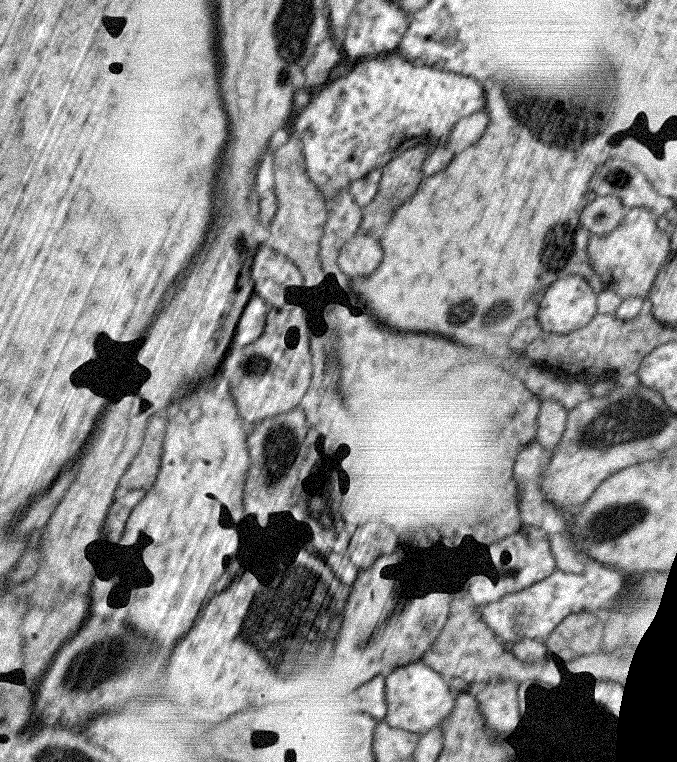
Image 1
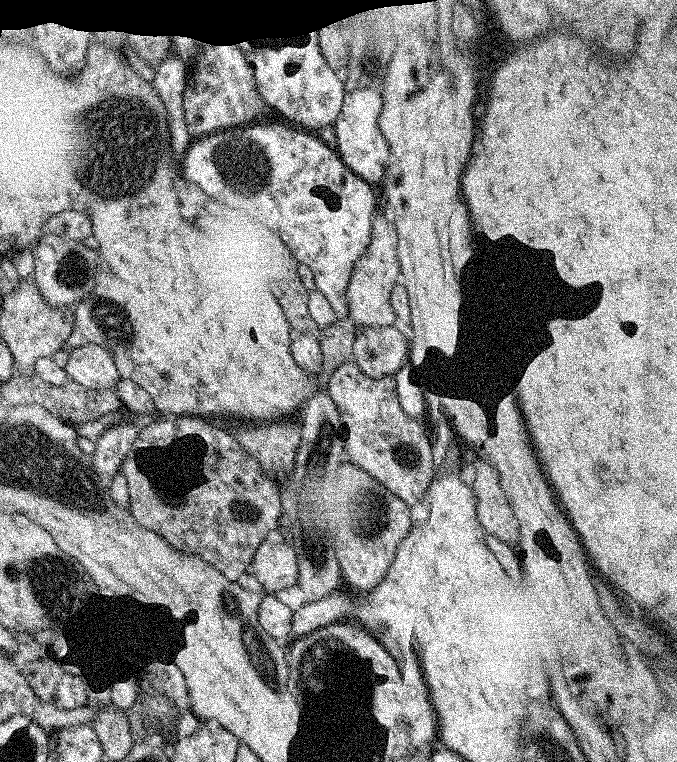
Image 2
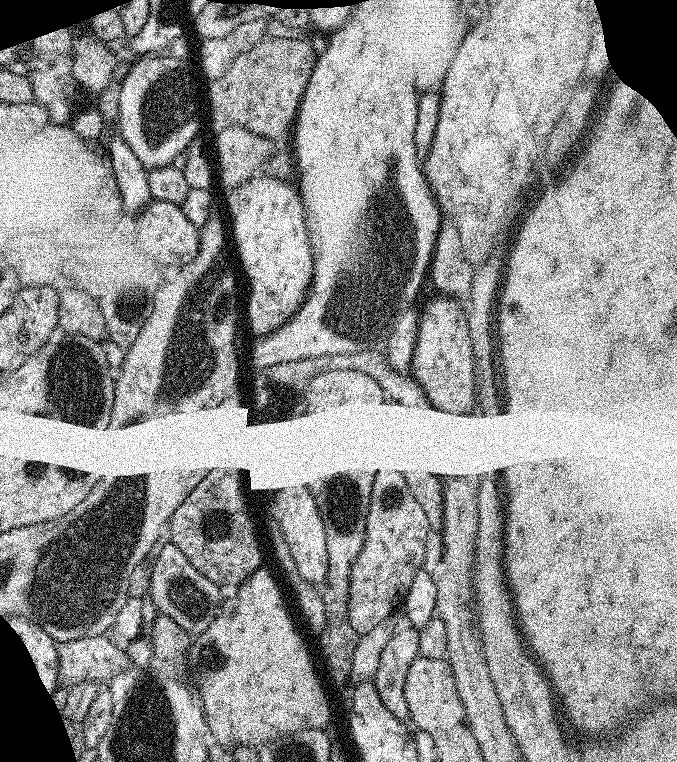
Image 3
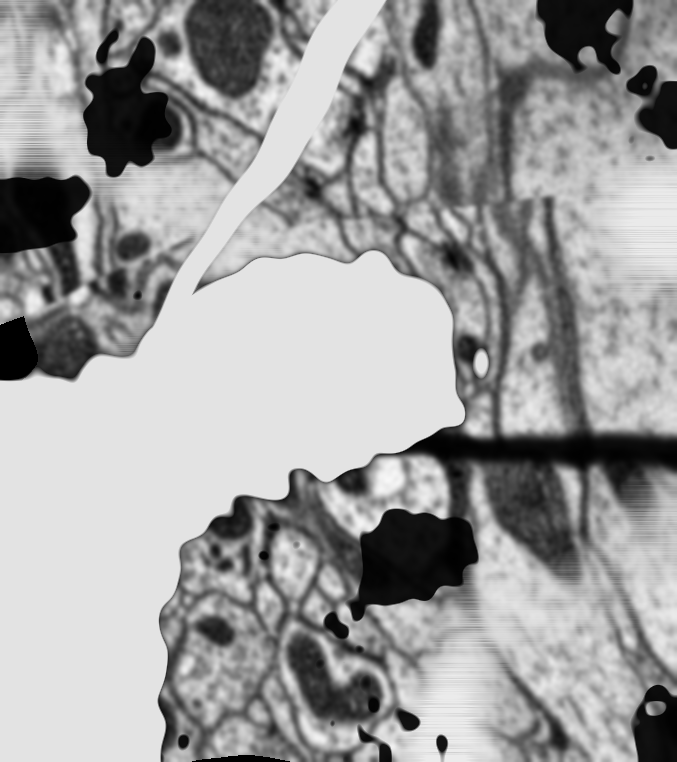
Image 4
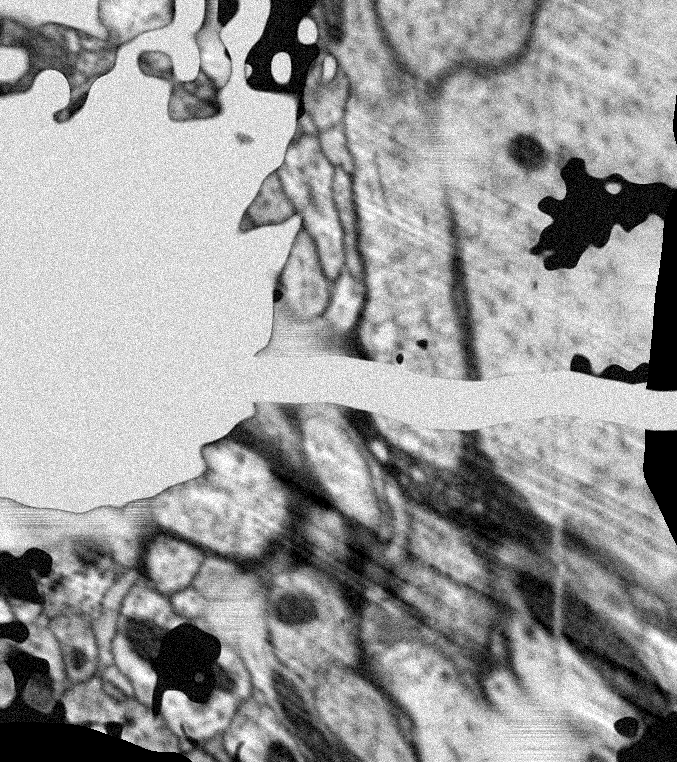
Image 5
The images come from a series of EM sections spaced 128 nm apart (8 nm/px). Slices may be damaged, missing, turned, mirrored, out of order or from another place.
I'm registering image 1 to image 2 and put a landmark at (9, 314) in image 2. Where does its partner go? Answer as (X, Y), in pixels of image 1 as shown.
(653, 270)

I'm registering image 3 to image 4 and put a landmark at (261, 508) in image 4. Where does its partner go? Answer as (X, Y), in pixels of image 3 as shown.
(163, 302)

